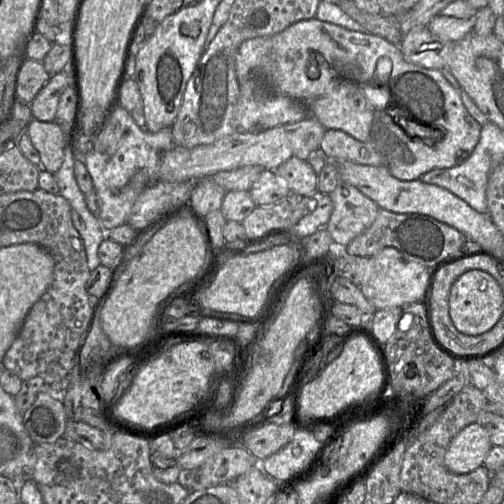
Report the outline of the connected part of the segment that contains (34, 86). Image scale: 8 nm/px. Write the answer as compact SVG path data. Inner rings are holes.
M24 59L17 74L16 97L31 104L49 79L50 75L41 62Z

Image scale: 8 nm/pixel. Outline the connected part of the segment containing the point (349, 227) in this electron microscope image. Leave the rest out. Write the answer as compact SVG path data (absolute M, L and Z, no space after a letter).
M339 182L328 195L333 202L333 211L325 228L335 243L347 246L371 226L379 207L356 187L344 182Z

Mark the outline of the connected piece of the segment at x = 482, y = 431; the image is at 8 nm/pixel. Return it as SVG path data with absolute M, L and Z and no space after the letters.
M472 423L450 442L445 456L446 468L454 474L467 474L484 465L492 444L486 428Z

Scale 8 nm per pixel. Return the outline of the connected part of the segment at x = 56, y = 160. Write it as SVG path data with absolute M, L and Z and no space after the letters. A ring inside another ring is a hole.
M32 119L26 127L33 146L38 150L42 167L56 173L66 155L67 136L55 122L42 122Z

